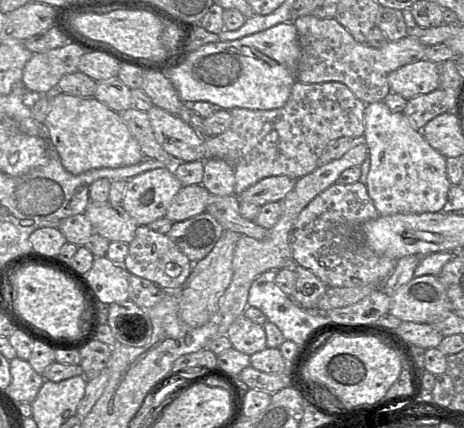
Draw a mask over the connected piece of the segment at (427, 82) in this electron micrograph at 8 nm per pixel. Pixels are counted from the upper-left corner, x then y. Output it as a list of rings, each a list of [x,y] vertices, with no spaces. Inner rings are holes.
[[[427,59],[404,65],[388,75],[388,84],[391,92],[399,94],[407,100],[428,94],[440,87],[439,65]]]

